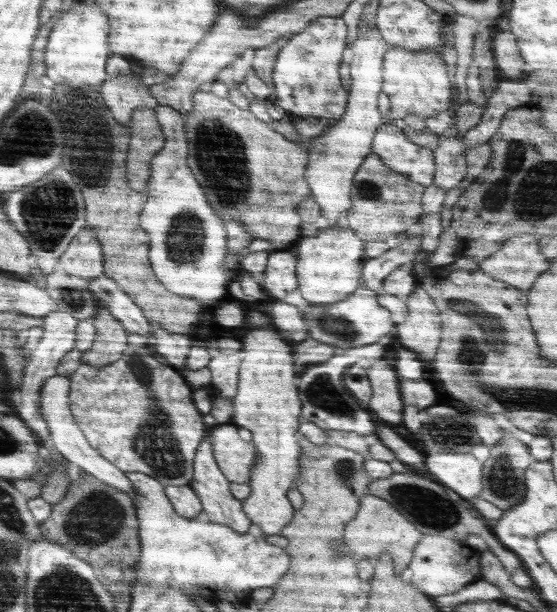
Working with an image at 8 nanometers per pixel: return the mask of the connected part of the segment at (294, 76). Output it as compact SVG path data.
M341 16L314 19L302 33L294 35L278 53L272 81L273 103L288 115L339 120L346 113L346 91L340 85L338 67L346 49L346 24Z

